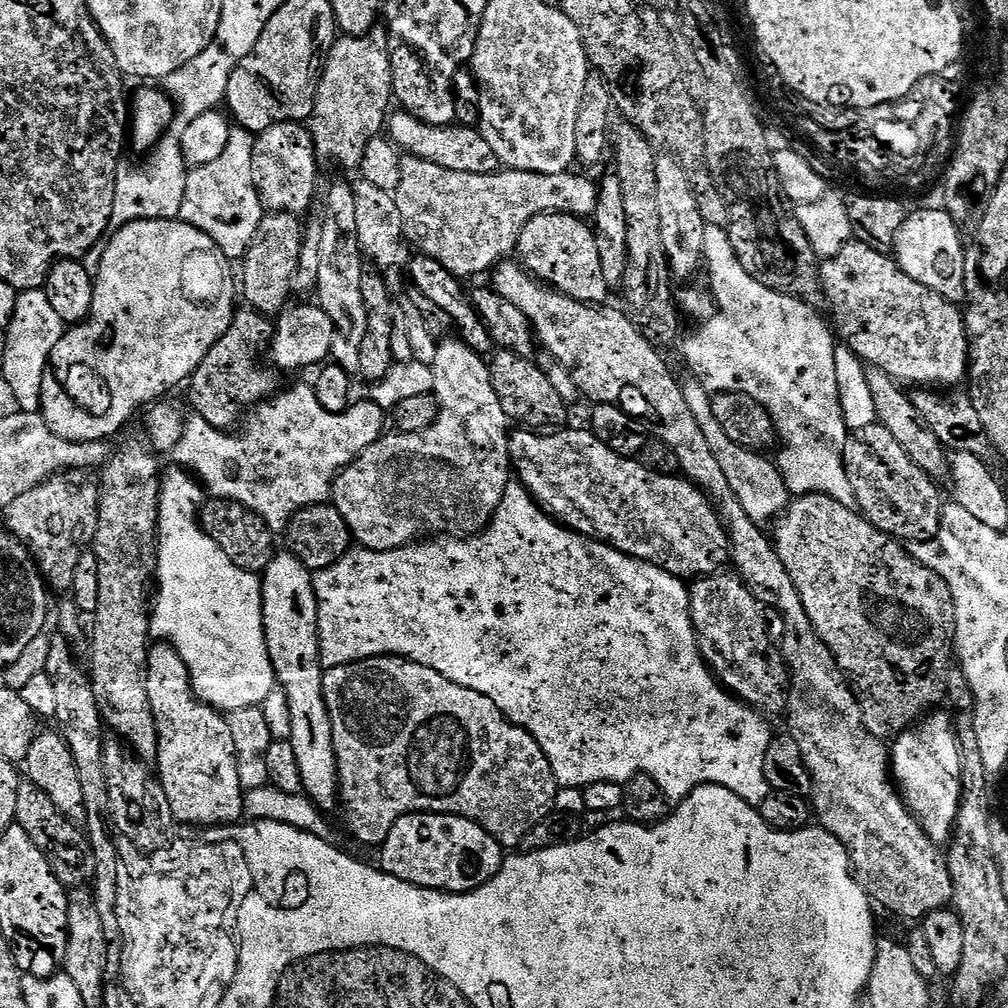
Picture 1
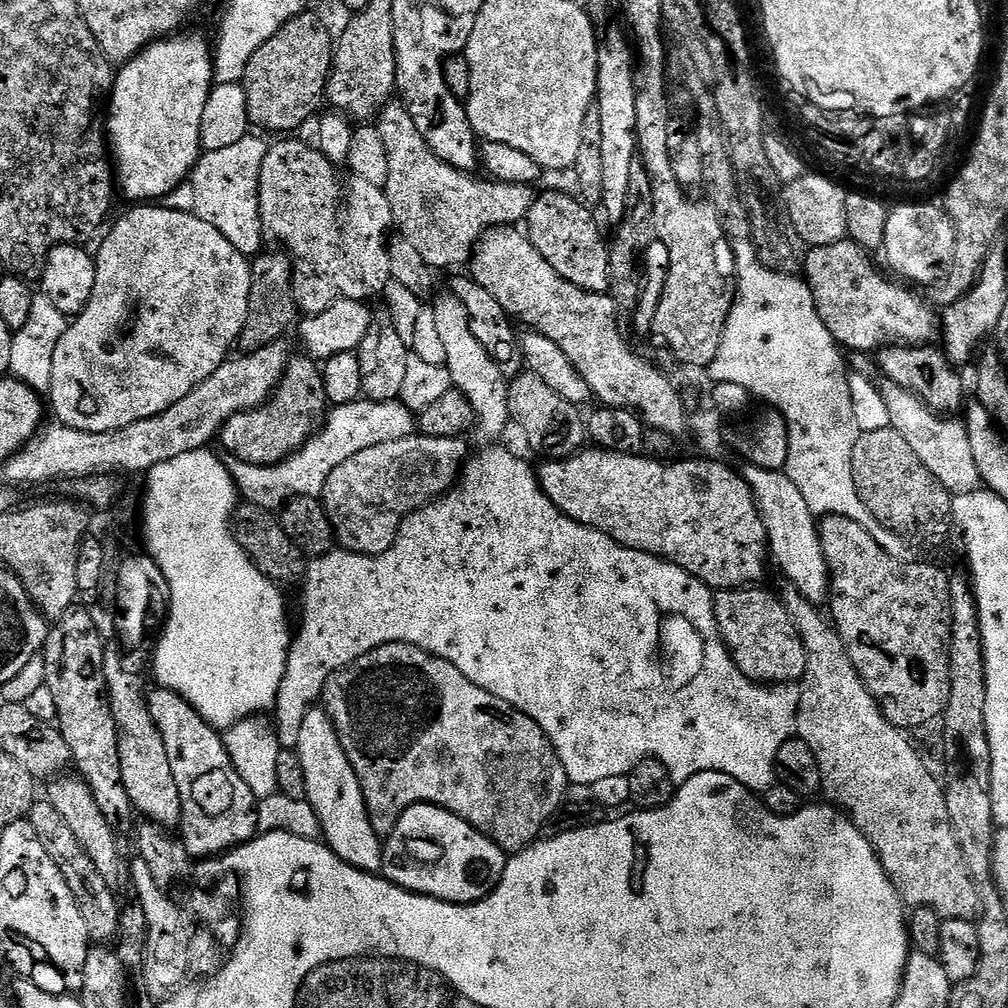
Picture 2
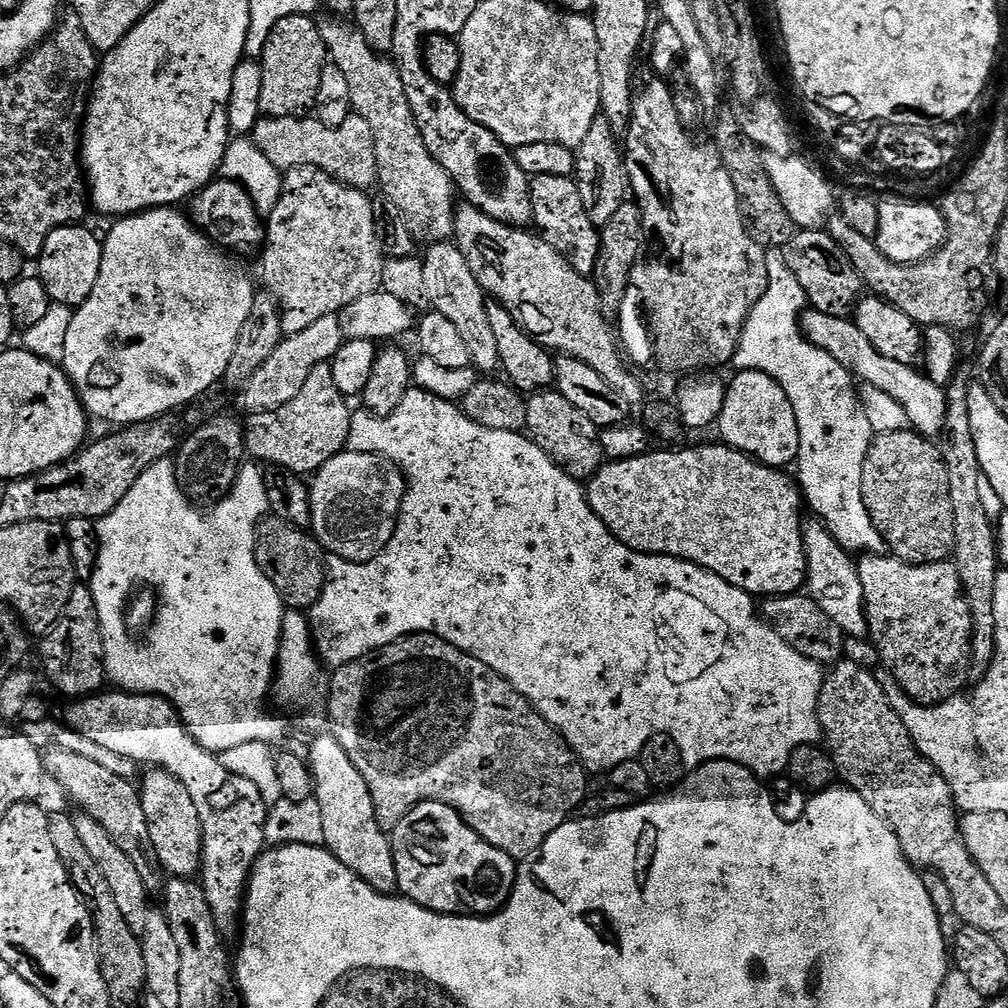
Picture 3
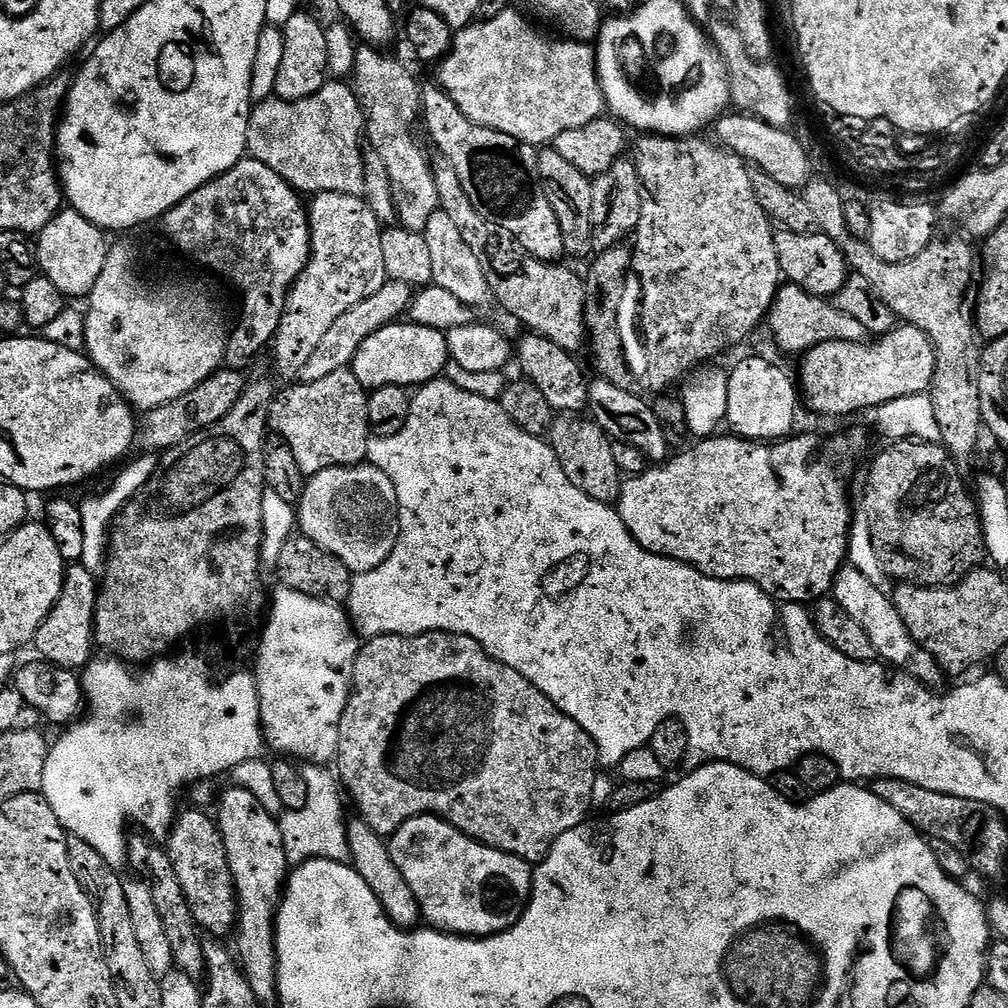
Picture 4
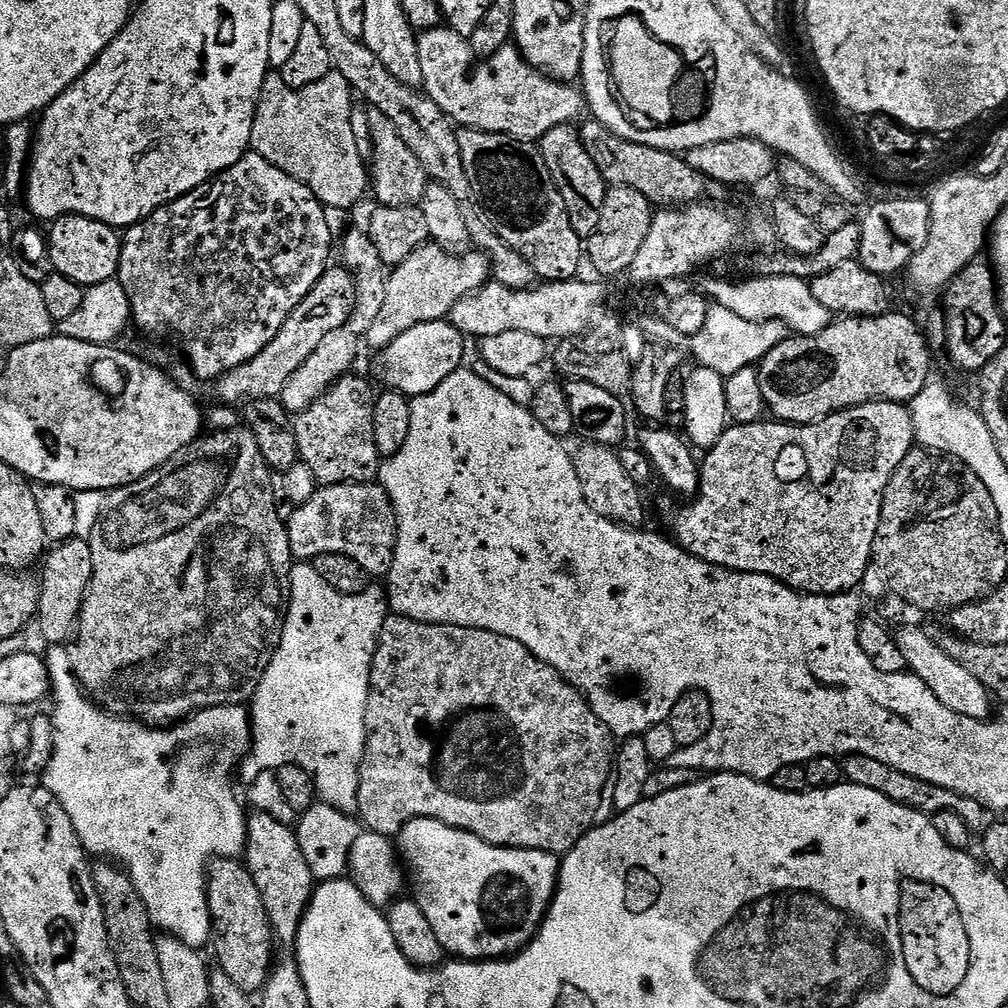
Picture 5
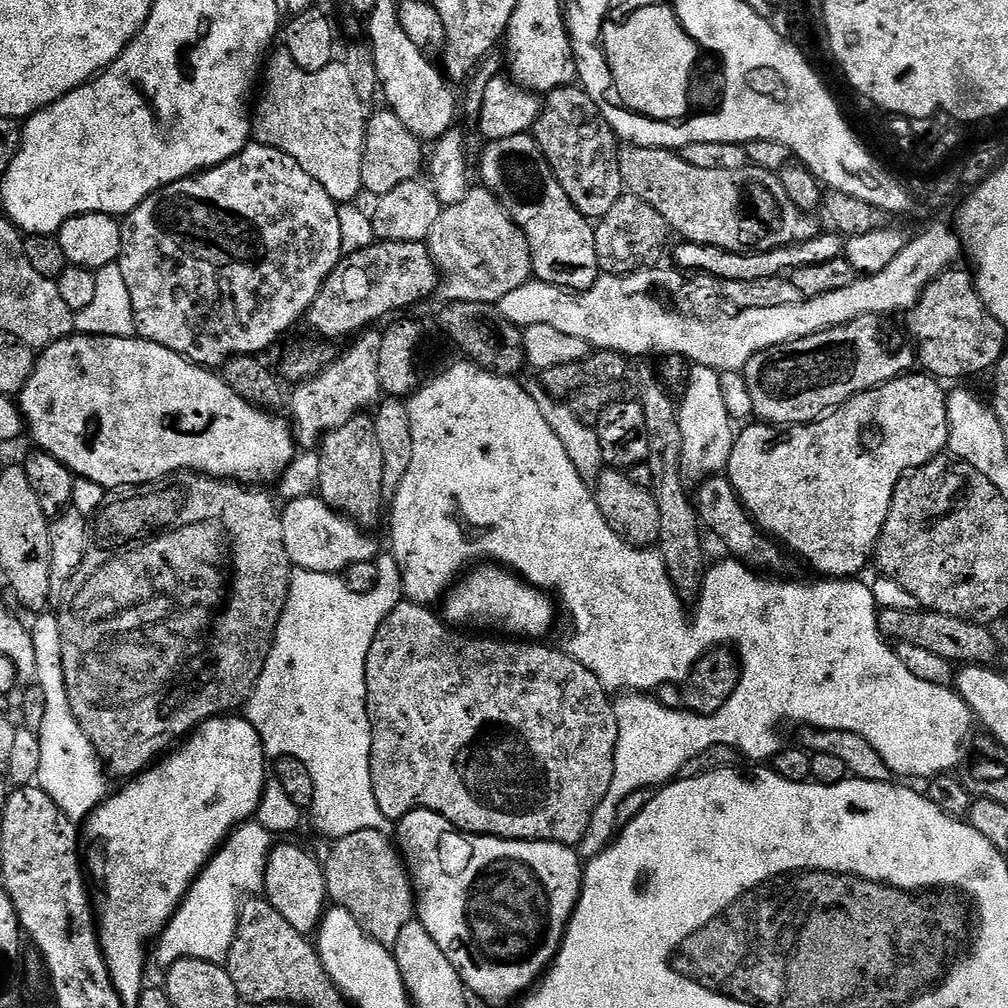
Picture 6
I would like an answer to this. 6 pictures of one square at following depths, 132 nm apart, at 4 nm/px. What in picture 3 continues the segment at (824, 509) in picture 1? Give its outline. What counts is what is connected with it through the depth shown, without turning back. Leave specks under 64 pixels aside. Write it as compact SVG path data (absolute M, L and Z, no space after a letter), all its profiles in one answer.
M891 554L883 555L859 557L856 569L860 575L862 590L864 591L864 614L868 618L868 636L874 643L880 644L880 652L884 655L884 664L892 671L891 679L904 689L905 696L911 696L913 701L925 706L935 706L950 699L951 696L961 695L965 691L964 684L969 683L968 669L972 654L972 611L968 605L968 599L964 597L961 589L955 563L943 560L937 564L907 564L905 560L897 560Z

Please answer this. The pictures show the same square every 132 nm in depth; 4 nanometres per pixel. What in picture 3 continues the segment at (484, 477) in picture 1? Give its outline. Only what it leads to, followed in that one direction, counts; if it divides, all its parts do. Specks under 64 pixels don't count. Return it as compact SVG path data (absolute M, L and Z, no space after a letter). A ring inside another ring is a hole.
M452 242L433 244L425 252L428 253L423 253L422 259L428 304L435 311L442 313L447 320L454 322L458 334L462 334L462 340L470 350L472 364L481 373L492 374L490 372L500 368L498 341L494 339L494 330L490 330L485 290L478 282L478 278L474 278L470 262L466 262L462 250ZM339 452L311 477L310 532L331 555L365 564L392 541L405 495L404 474L391 460L374 452Z

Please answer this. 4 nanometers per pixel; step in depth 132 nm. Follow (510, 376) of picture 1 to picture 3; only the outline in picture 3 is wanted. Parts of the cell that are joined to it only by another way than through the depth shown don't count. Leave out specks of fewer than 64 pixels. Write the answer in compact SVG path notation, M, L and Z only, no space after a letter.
M541 390L527 397L528 419L527 435L536 441L536 444L552 461L566 474L574 479L587 482L592 475L605 463L606 457L600 445L601 429L574 406L574 402L566 402L562 394L555 390Z

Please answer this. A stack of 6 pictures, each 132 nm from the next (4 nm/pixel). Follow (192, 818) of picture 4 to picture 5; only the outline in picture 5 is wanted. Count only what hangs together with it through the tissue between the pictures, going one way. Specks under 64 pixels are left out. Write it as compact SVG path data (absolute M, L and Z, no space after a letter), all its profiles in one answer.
M217 858L208 865L208 909L212 919L212 935L216 944L215 963L227 977L249 994L263 989L274 963L274 941L262 894L254 886L254 878L239 859Z

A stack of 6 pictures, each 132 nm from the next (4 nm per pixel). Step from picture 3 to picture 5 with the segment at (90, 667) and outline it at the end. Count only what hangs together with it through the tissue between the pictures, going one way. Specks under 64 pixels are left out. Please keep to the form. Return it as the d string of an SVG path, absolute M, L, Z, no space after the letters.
M75 536L55 545L45 555L43 564L40 573L40 605L35 621L42 628L42 636L48 646L64 646L73 639L93 574L92 552L87 539Z

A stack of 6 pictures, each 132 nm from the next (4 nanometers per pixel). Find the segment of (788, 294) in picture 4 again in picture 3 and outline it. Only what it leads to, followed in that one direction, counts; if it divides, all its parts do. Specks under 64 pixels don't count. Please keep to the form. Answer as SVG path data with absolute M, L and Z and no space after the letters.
M809 307L800 318L800 329L811 344L818 346L818 350L826 350L826 354L830 354L834 362L842 362L845 370L852 373L857 381L865 380L863 383L867 387L877 388L890 394L890 398L894 398L894 402L898 402L898 406L906 410L909 425L920 435L929 438L939 437L942 426L946 422L948 393L923 371L917 370L910 364L893 362L883 354L878 354L878 350L870 346L866 334L858 330L855 319L822 314L817 308Z

